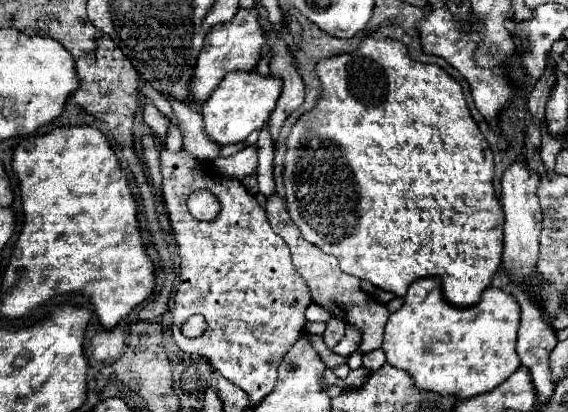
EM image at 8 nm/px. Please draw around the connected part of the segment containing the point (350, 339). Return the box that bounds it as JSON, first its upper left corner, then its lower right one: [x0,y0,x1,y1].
[333,326,361,356]

